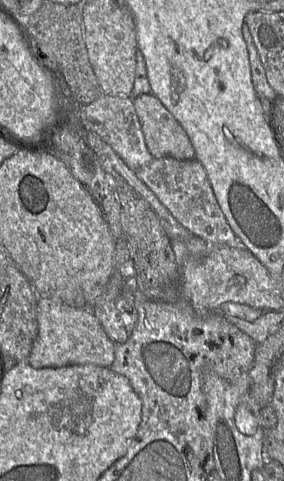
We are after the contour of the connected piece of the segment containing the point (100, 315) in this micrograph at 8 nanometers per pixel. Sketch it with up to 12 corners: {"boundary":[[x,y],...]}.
{"boundary":[[114,270],[91,307],[115,344],[138,320],[135,276]]}

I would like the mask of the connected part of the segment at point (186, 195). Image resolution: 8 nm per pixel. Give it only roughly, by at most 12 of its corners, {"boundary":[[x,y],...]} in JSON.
{"boundary":[[133,99],[80,105],[173,217],[213,246],[244,247],[201,162],[149,152]]}

